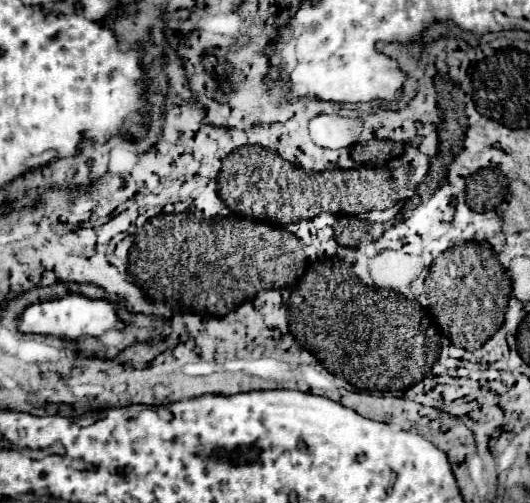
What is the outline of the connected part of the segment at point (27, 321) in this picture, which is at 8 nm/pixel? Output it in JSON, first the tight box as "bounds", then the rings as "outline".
{"bounds":[19,294,123,338],"outline":[[[69,294],[69,298],[33,304],[25,310],[23,318],[19,320],[21,332],[35,332],[35,334],[53,334],[63,338],[79,338],[79,336],[95,336],[99,338],[107,330],[119,330],[123,322],[117,318],[115,308],[107,300],[89,300],[81,294]]]}

